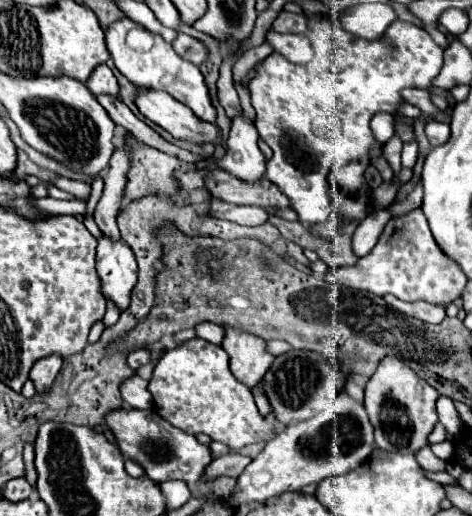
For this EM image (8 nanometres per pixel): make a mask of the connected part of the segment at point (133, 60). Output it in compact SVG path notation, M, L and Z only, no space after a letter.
M121 19L117 23L111 23L105 31L105 39L107 39L107 47L109 47L109 53L115 61L115 67L137 87L151 87L151 89L163 89L167 91L171 97L175 97L177 101L181 101L183 105L187 105L193 115L197 115L201 121L209 121L213 123L215 121L215 109L209 101L209 93L207 93L207 85L205 85L205 79L201 75L201 71L189 63L187 59L181 59L173 47L161 37L161 35L155 35L155 45L149 49L149 51L135 51L135 49L129 49L127 43L125 43L125 37L131 29L133 21L131 19Z

